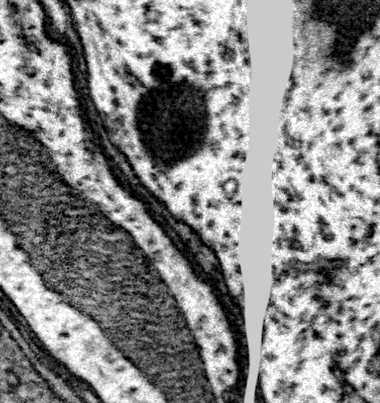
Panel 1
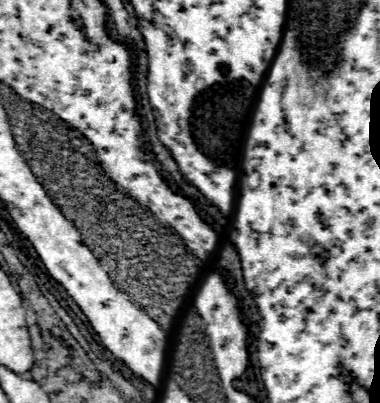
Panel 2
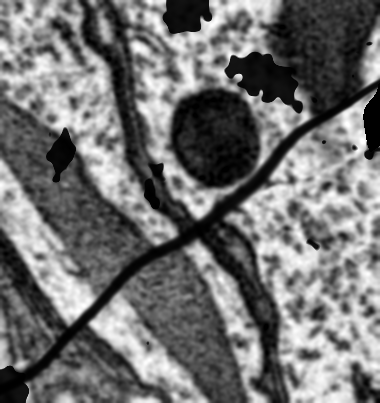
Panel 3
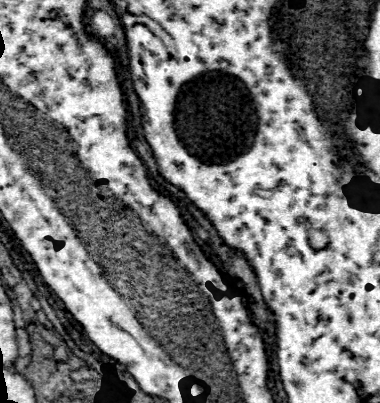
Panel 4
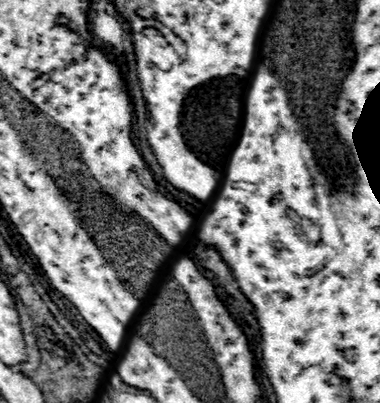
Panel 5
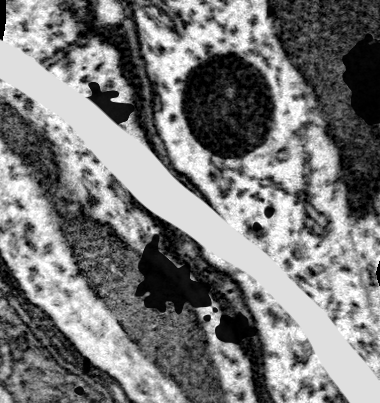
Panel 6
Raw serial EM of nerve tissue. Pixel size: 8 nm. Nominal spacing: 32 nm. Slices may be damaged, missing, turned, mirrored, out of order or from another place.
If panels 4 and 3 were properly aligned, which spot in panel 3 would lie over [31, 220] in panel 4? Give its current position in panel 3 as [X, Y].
[27, 233]

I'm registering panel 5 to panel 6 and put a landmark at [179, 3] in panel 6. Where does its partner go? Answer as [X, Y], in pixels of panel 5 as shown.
[177, 23]

